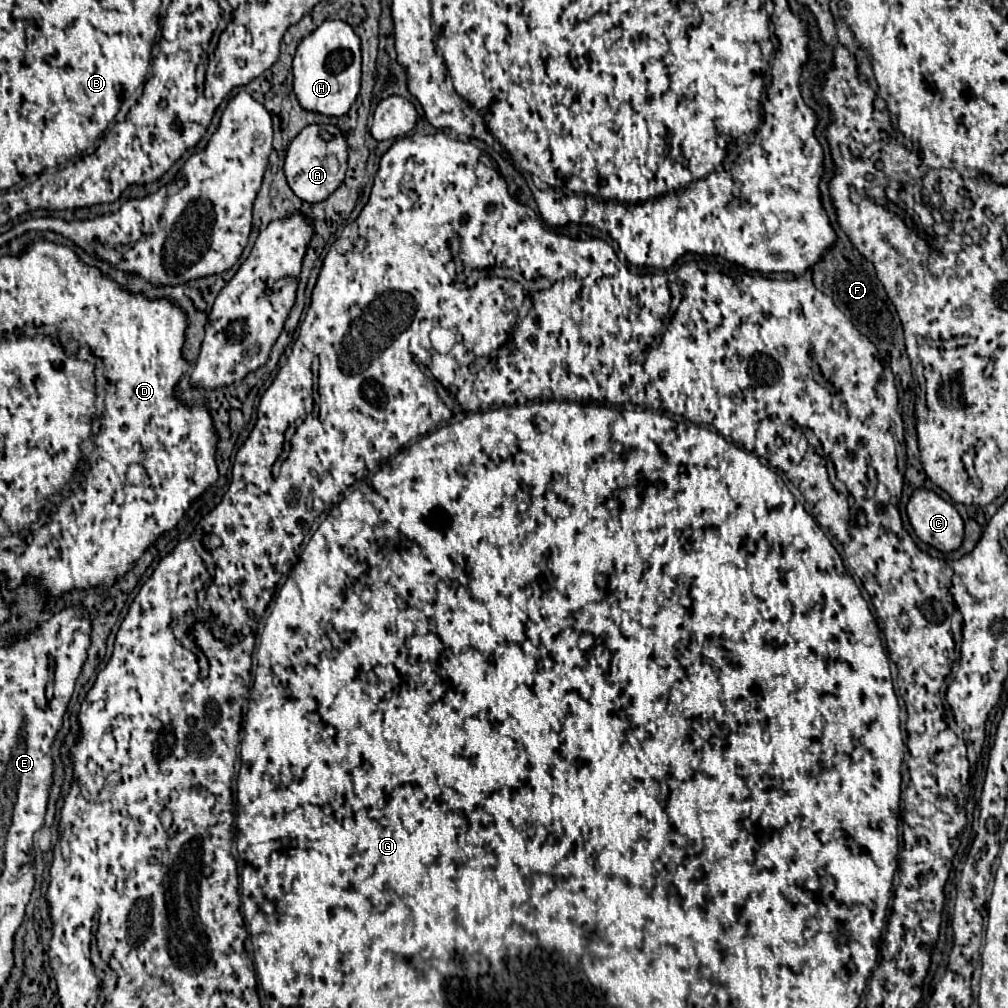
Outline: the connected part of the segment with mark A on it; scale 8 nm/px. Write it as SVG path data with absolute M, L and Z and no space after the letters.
M319 124L303 128L287 148L283 170L289 188L303 202L317 204L329 198L341 186L347 172L347 142L341 130L337 126L319 126Z

